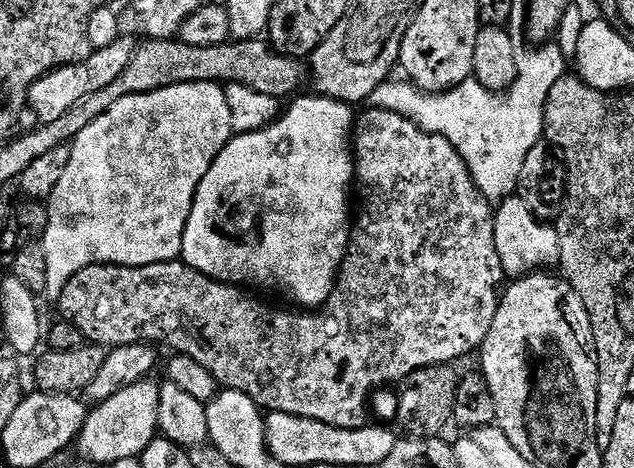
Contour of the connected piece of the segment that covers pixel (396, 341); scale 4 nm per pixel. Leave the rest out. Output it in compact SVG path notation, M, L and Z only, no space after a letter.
M368 107L367 112L358 113L357 119L353 124L353 159L355 162L355 174L353 177L354 183L357 185L357 196L359 192L359 200L363 205L359 208L359 217L354 217L353 227L351 229L351 240L347 243L347 257L343 260L343 265L339 268L339 279L335 281L335 288L329 294L329 298L324 304L320 304L314 310L295 310L299 312L286 312L283 308L270 308L263 300L258 300L258 295L252 294L250 291L244 290L242 287L234 284L225 284L222 280L213 280L211 277L201 274L195 268L190 268L183 263L182 259L170 260L164 264L150 264L149 266L137 266L130 268L129 266L117 266L116 264L94 264L85 270L81 270L77 274L73 274L73 278L69 278L69 282L65 286L65 290L61 290L57 301L59 307L58 315L64 320L73 322L73 326L77 326L77 330L81 330L84 341L89 344L97 344L104 350L120 348L121 346L129 346L130 344L149 344L152 346L160 346L164 344L167 348L172 348L172 353L180 356L188 356L193 358L193 362L201 362L201 366L205 366L205 370L209 372L215 379L216 385L222 386L224 389L232 388L241 394L249 394L249 398L253 398L253 402L260 410L267 412L280 412L281 414L293 414L301 418L309 418L317 422L325 422L329 426L337 426L338 428L365 428L368 427L369 420L369 401L372 393L386 389L388 386L398 385L400 382L407 379L409 374L413 374L422 368L428 368L434 364L449 364L454 365L455 360L459 360L462 356L467 356L478 353L482 349L485 338L489 334L489 326L493 326L493 314L497 314L497 306L499 305L499 297L501 289L505 284L503 267L501 266L501 258L497 258L497 242L493 234L493 226L495 225L495 208L492 201L487 200L481 194L481 190L477 186L477 182L473 182L473 178L469 174L469 166L465 166L465 158L461 158L461 154L453 146L453 142L449 142L445 137L438 136L432 132L421 130L409 118L405 118L401 114L393 114L393 110L381 110L380 108Z

